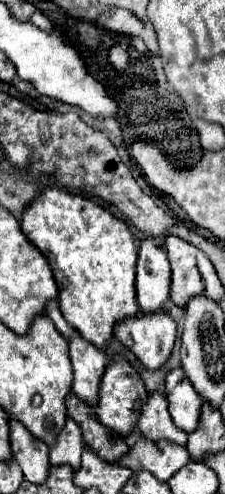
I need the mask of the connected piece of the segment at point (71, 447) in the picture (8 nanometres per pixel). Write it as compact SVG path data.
M67 417L63 431L57 435L57 441L51 445L49 451L51 465L67 463L77 471L81 465L81 451L83 451L81 427L71 417Z

